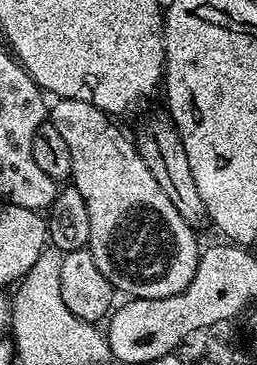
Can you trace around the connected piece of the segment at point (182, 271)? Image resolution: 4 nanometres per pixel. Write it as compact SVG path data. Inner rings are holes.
M56 99L50 107L50 121L54 125L54 129L58 129L58 134L65 139L66 145L70 149L70 161L72 162L70 183L71 186L78 189L78 193L82 193L82 201L86 201L86 213L90 213L90 237L86 249L94 257L94 265L98 265L98 269L102 269L102 277L106 277L106 281L110 281L117 292L125 291L125 296L133 299L161 299L185 291L196 275L196 266L202 250L201 244L196 244L196 235L192 232L195 230L180 216L178 209L174 209L170 197L166 197L166 193L162 193L158 181L154 181L154 173L150 173L150 169L146 169L146 161L136 150L135 142L129 136L127 139L120 132L120 127L116 124L119 122L114 121L113 116L86 101Z

